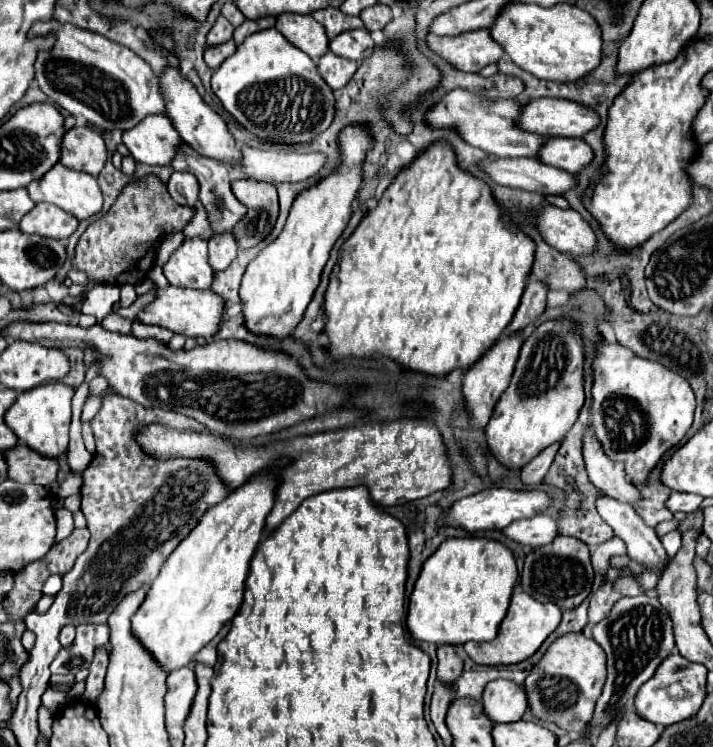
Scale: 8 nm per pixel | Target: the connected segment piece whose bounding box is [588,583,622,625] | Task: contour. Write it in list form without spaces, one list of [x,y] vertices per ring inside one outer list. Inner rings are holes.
[[[604,583],[600,585],[600,589],[590,597],[590,609],[588,609],[588,623],[596,625],[598,621],[602,621],[610,609],[614,607],[614,603],[622,599],[622,595],[618,591],[614,591],[612,583]]]

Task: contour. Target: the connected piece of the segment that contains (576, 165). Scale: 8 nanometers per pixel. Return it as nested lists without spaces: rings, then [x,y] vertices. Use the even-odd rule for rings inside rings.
[[[548,139],[538,149],[538,161],[578,173],[592,161],[592,149],[582,139]]]

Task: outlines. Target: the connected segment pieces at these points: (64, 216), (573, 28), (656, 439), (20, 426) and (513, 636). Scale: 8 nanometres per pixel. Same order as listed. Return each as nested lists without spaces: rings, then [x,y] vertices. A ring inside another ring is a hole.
[[[36,203],[36,207],[24,215],[20,229],[24,233],[34,233],[42,237],[54,237],[54,239],[68,239],[76,227],[78,219],[64,209],[50,205],[50,203]]]
[[[506,3],[488,31],[520,69],[536,75],[538,79],[568,83],[588,75],[600,61],[602,39],[598,23],[588,11],[582,11],[572,3],[556,3],[554,7]]]
[[[598,341],[592,361],[592,427],[604,451],[622,461],[634,485],[644,485],[662,455],[678,445],[694,421],[690,383],[660,363],[642,359],[618,343]]]
[[[60,381],[44,383],[30,391],[24,391],[18,395],[16,403],[6,413],[6,425],[30,449],[46,457],[58,457],[68,447],[68,431],[70,431],[70,419],[72,419],[72,409],[70,409],[72,395],[74,395],[74,389]]]
[[[522,593],[512,595],[512,603],[508,613],[500,625],[498,637],[488,643],[466,643],[464,649],[468,657],[478,665],[514,665],[528,657],[532,657],[544,639],[558,627],[560,623],[560,609],[554,603],[540,603],[534,597]],[[504,661],[504,663],[502,663]]]

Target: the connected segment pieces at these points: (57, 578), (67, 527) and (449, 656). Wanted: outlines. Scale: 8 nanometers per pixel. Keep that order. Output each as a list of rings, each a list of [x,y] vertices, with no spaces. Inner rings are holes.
[[[52,575],[42,587],[42,595],[52,595],[54,597],[60,591],[60,587],[62,587],[62,575]]]
[[[58,509],[56,511],[56,543],[66,539],[72,533],[72,529],[74,529],[72,513],[68,509]]]
[[[438,647],[438,681],[450,687],[462,675],[462,659],[456,655],[456,647]]]

